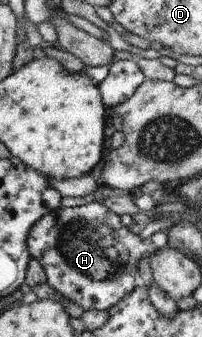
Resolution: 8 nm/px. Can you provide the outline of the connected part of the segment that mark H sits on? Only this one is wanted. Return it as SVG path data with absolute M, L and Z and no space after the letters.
M92 202L76 208L60 208L38 220L28 236L28 251L38 260L46 272L47 283L60 296L78 304L84 311L110 311L118 303L132 294L134 278L138 274L138 260L152 258L157 250L151 250L146 240L130 232L122 224L120 216L111 212L104 204Z

